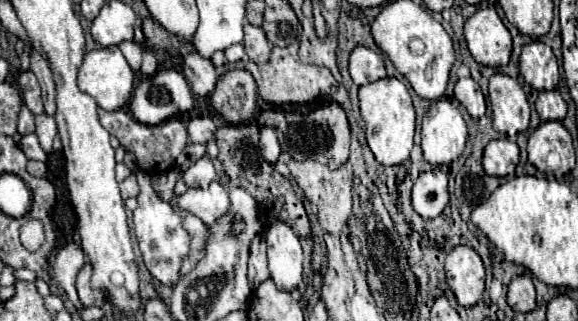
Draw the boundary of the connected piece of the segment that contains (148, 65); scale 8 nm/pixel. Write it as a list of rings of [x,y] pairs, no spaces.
[[[146,49],[144,51],[144,59],[142,59],[142,73],[144,75],[154,75],[154,71],[156,71],[156,57],[154,57],[154,53],[152,53],[152,49]]]

